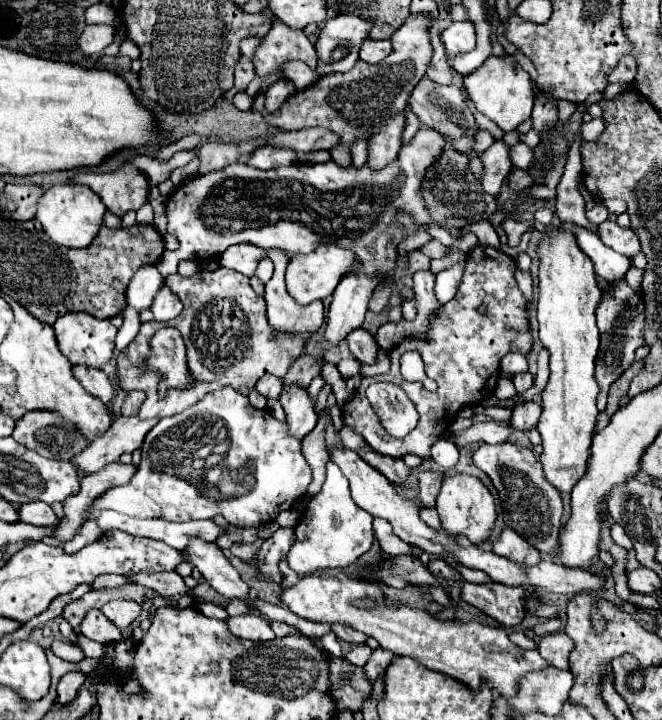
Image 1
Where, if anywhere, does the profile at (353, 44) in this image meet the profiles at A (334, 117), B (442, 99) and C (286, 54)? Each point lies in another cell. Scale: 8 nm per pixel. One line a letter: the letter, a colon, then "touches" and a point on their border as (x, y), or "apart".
A: touches (339, 72)
B: apart
C: touches (316, 56)

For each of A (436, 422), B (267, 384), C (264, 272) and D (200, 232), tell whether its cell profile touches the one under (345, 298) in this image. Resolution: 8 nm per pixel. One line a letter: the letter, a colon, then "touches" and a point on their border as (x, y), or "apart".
A: apart
B: apart
C: apart
D: touches (374, 287)

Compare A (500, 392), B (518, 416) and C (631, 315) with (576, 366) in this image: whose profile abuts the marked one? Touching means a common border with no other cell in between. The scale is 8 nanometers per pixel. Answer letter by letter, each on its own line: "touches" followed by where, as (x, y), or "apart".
A: apart
B: touches (539, 417)
C: touches (596, 353)

